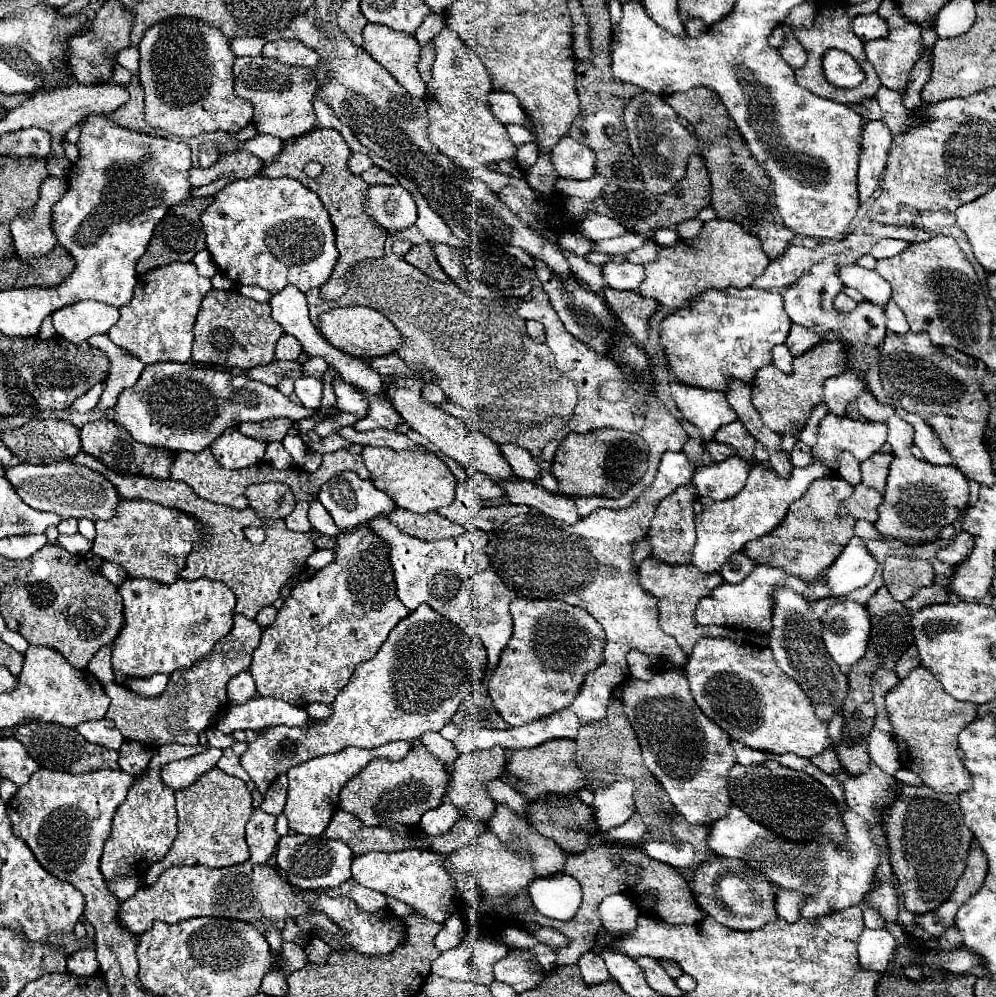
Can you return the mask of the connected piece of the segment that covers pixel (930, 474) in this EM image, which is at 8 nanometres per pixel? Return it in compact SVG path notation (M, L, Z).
M897 413L889 417L887 425L887 443L893 447L895 459L889 469L885 501L879 509L879 519L875 527L885 537L883 541L891 547L903 547L903 541L931 543L931 539L935 539L945 525L955 523L965 513L969 505L969 481L957 467L939 467L915 459L909 451L909 447L913 445L913 427Z

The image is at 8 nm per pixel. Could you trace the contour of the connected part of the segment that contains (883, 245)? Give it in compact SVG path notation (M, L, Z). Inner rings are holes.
M890 238L882 239L872 247L870 254L875 259L885 259L885 257L895 257L895 255L903 253L905 247L909 247L907 241Z

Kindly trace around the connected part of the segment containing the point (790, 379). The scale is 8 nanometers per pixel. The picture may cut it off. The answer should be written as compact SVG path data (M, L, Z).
M793 325L791 327L791 331L789 331L789 341L785 341L785 345L789 343L789 351L793 353L793 373L789 373L789 375L785 375L785 373L781 373L775 365L765 365L763 369L759 369L757 373L755 373L755 377L753 377L753 381L751 381L751 401L754 407L760 414L761 420L765 427L769 427L771 431L775 431L775 433L799 433L803 427L805 427L805 423L807 423L807 419L809 419L809 415L811 415L811 411L813 411L813 407L815 405L819 405L821 401L823 401L823 393L821 393L821 385L823 385L823 381L827 379L827 377L835 377L835 375L841 375L845 369L847 369L847 363L845 363L845 343L841 341L841 339L833 339L833 341L827 341L827 339L821 339L821 337L817 335L817 333L813 333L811 329L805 329L805 327L801 327L801 325Z

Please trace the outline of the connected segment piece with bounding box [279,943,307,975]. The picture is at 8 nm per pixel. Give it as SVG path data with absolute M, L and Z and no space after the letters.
M291 943L291 947L283 947L283 953L279 957L285 957L285 975L305 967L305 963L307 963L305 961L307 959L305 951L299 945L295 945L295 943Z

